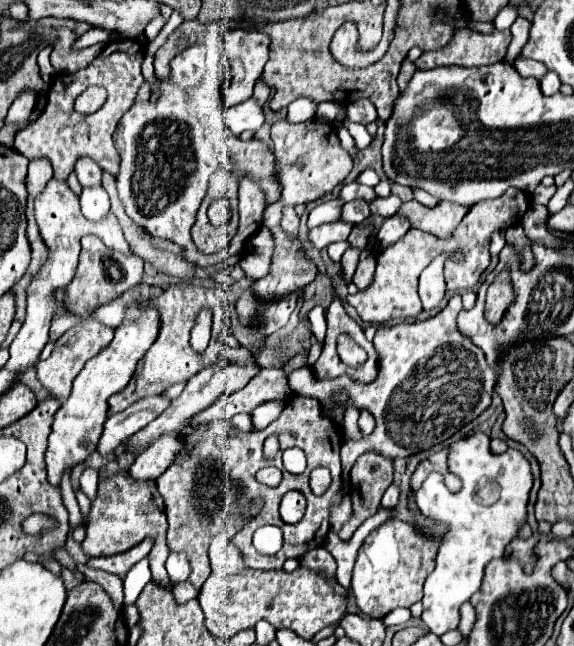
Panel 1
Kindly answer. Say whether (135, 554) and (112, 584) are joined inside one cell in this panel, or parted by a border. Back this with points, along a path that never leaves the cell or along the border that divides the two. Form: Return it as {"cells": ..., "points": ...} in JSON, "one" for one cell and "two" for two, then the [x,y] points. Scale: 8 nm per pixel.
{"cells":"two","points":[[85,565],[87,566],[87,568],[113,573],[114,575],[123,578]]}

